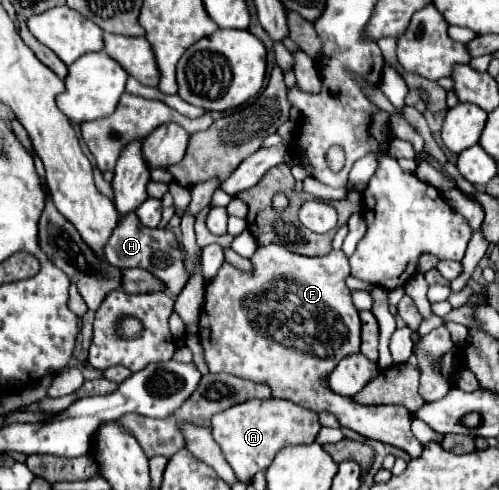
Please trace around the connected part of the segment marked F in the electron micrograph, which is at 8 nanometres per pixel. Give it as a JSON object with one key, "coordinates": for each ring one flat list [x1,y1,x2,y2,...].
{"coordinates":[[268,244,268,246,260,246,256,250,256,254,250,258,252,264,254,264,254,272,252,274,244,274,240,270,236,270,234,266,230,266,228,262,224,262,224,266,220,268,218,276,214,278,214,282,206,288,206,296,204,296,204,306,202,306,202,314,200,314,200,342,204,346,204,356,206,356,206,362,208,362,208,368,210,372,228,372,228,374,234,374,234,376,240,376,240,378,246,378,246,380,252,380,252,382,268,382,268,386,272,388,272,396,274,398,286,398,286,400,292,400,292,402,298,402,300,406,308,408,308,410,314,410,314,412,332,412,340,426,344,428,350,428,354,432,358,432,360,436,368,438,368,440,378,440,378,442,384,442,384,444,390,444,390,446,396,446,404,452,408,452,410,458,418,458,422,454,422,446,420,442,414,438,412,430,410,430,410,424,412,424,412,414,402,408,402,406,386,406,386,408,380,408,380,406,362,406,362,404,356,404,352,402,350,398,346,396,338,396,334,394,322,380,336,368,336,364,346,358,348,354,356,354,360,352,360,318,358,318,358,310,354,308,352,304,352,294,346,286,346,276,350,274,350,266,348,266,348,258,344,256,342,250,332,250,328,256,324,258,308,258,308,256,300,256,300,254,292,254,288,252,286,248,278,246,278,244]]}

